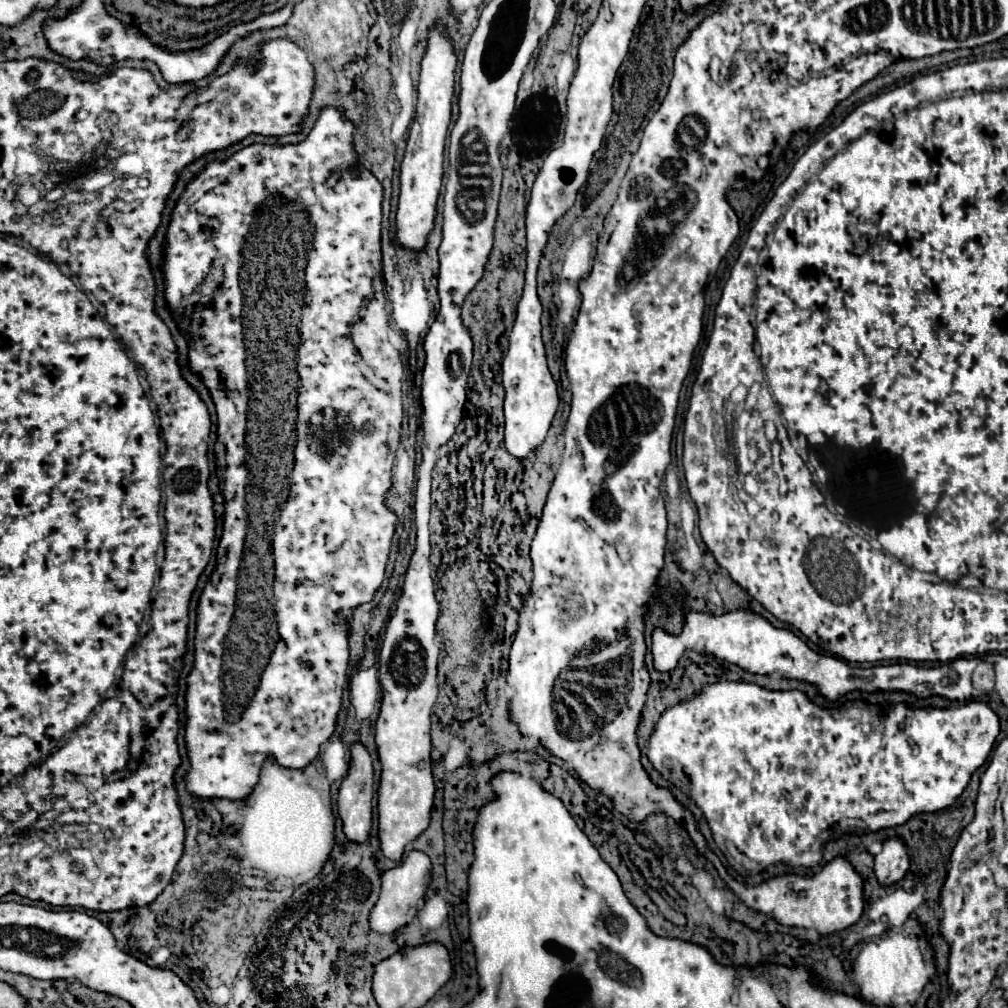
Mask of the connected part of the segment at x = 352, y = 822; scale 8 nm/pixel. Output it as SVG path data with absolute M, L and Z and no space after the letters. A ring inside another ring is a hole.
M353 743L351 745L351 765L349 771L339 787L339 795L337 795L337 807L339 807L339 815L343 819L343 833L357 843L367 841L369 831L371 831L371 819L373 819L373 765L371 765L371 755L367 751L367 747L363 743Z

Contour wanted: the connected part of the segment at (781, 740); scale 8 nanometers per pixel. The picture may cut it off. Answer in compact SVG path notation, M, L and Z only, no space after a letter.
M729 681L715 683L715 685L709 685L707 689L703 689L699 695L695 695L695 699L683 701L681 705L675 705L661 715L661 719L655 727L655 733L651 735L647 757L663 777L673 781L679 789L683 789L685 793L689 793L695 799L695 803L703 809L711 831L717 831L721 841L733 841L739 851L743 851L749 859L757 861L761 867L779 863L779 861L783 861L791 867L801 867L801 865L813 867L819 863L819 859L823 855L823 851L819 851L821 849L819 837L823 833L827 833L829 837L835 837L849 829L875 831L881 827L895 827L895 825L903 825L905 819L909 819L915 813L923 813L923 811L935 813L935 811L941 811L941 809L953 805L953 801L967 787L971 775L987 761L987 757L993 749L995 737L999 735L999 719L991 711L991 707L983 701L970 700L955 709L919 709L919 711L909 711L903 705L899 705L891 713L881 713L881 715L877 711L865 711L867 705L855 705L855 707L861 709L861 713L857 713L857 717L853 717L853 713L849 713L849 703L845 707L817 707L801 691L767 691L753 683L729 683Z

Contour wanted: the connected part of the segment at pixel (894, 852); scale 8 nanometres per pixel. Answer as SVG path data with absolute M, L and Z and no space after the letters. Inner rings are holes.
M891 837L883 841L881 853L875 857L875 875L879 883L893 885L903 879L909 869L909 853L907 845L899 837Z

